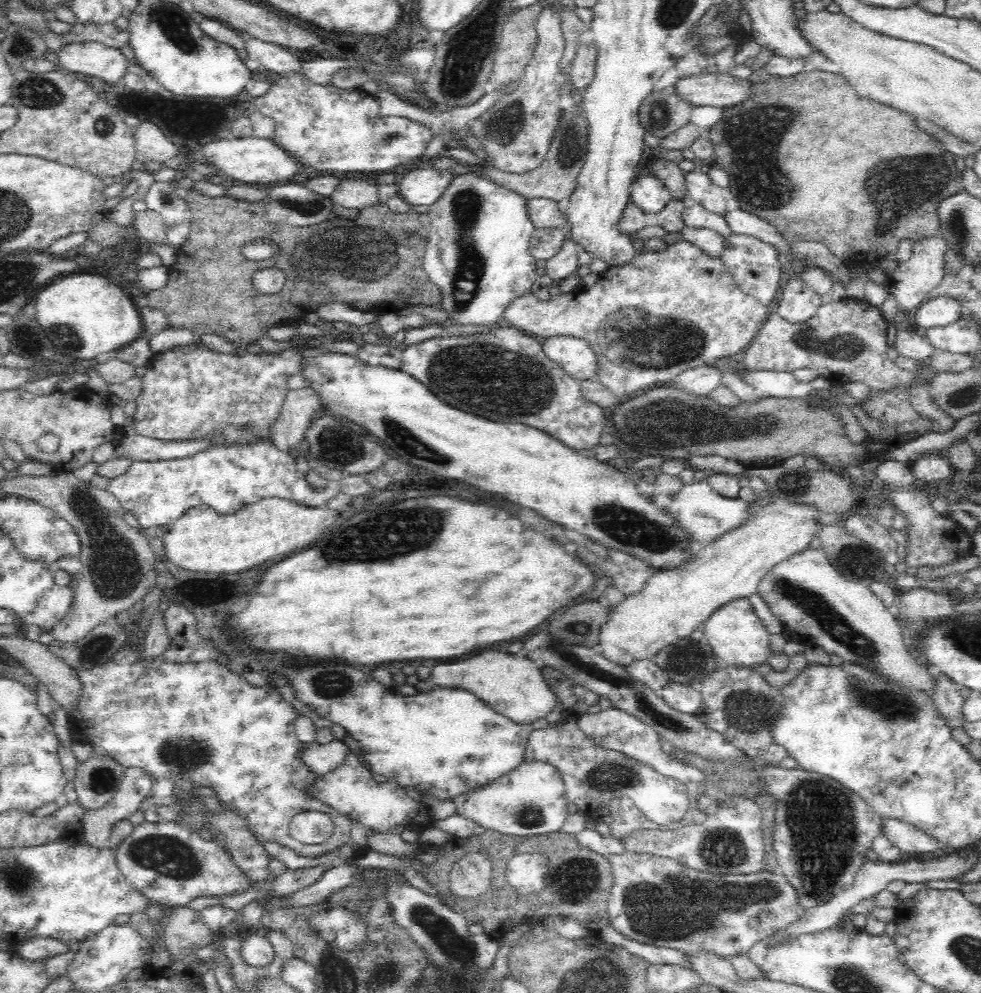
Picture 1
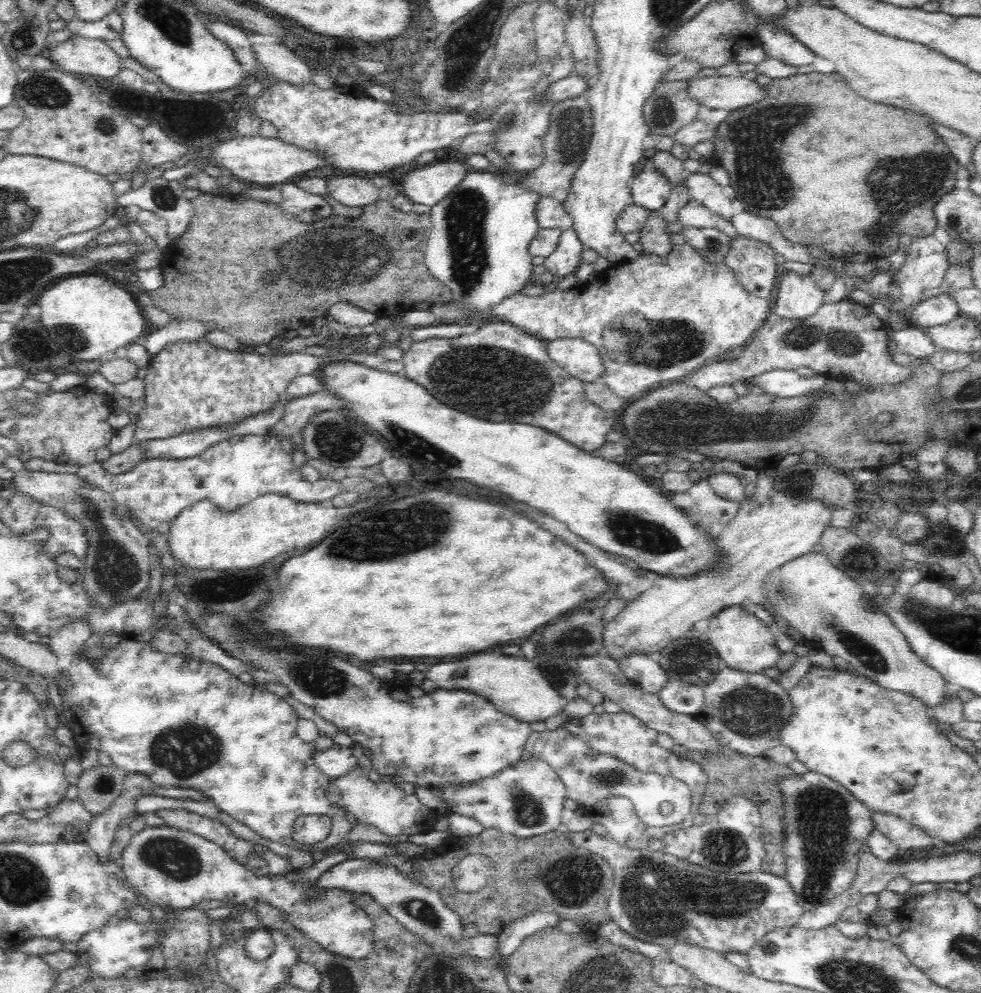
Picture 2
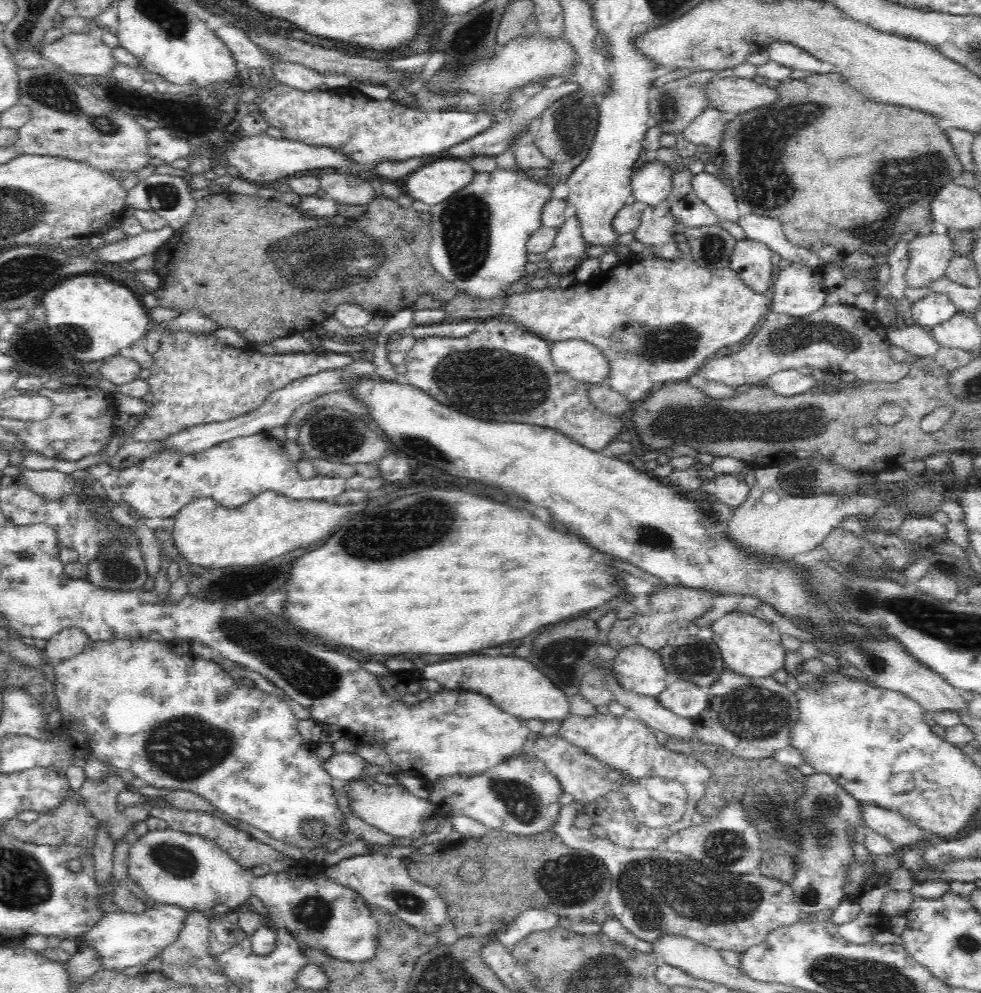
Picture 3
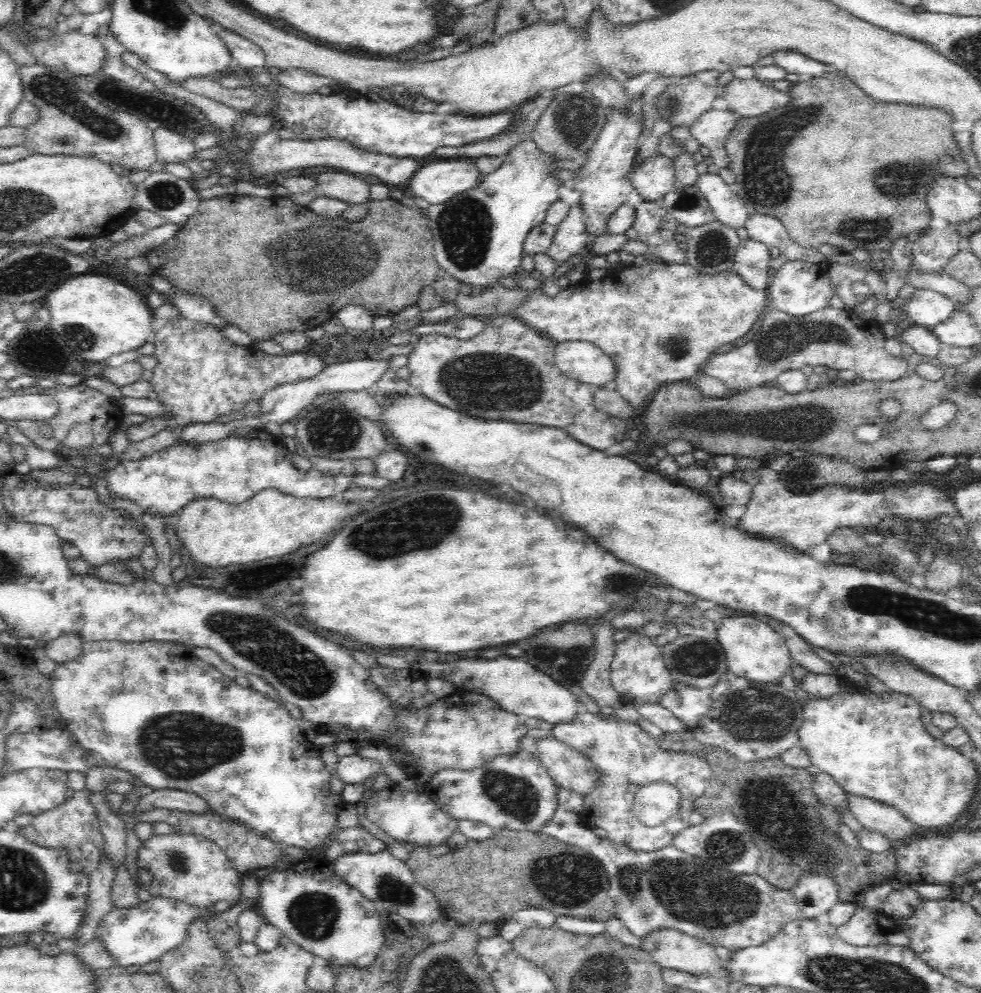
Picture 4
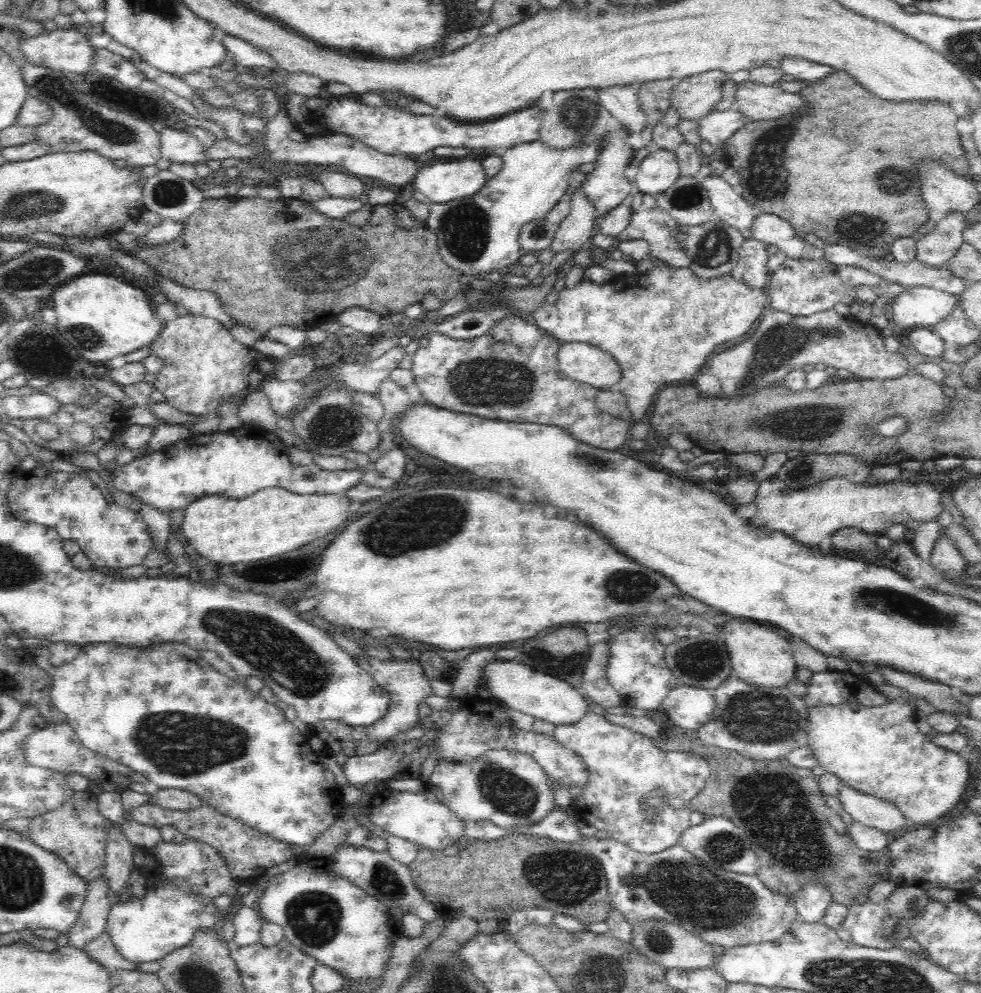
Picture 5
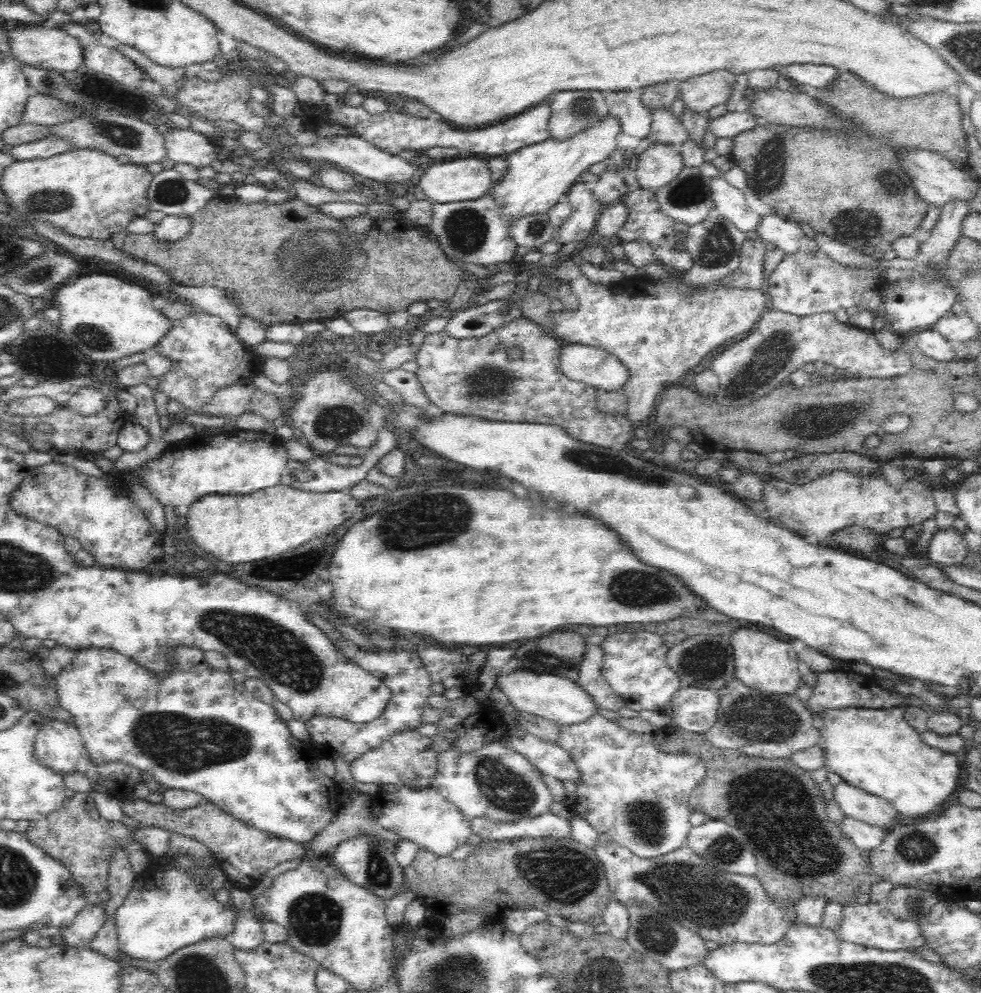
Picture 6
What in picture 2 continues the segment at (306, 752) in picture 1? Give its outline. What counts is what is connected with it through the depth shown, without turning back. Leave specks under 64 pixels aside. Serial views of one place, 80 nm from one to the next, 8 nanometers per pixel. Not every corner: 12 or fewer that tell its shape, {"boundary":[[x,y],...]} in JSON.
{"boundary":[[350,747],[315,749],[312,761],[329,778],[356,766]]}

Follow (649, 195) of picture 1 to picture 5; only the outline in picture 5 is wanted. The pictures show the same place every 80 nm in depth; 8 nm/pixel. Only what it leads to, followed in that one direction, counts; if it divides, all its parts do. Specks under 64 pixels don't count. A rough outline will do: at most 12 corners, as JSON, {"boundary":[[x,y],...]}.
{"boundary":[[656,150],[642,160],[633,184],[656,197],[678,178],[675,153]]}

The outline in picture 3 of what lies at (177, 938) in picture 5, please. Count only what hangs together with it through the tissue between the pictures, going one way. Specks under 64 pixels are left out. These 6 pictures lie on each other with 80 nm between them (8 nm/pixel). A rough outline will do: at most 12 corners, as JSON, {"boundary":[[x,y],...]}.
{"boundary":[[188,910],[108,912],[82,936],[102,971],[142,967],[176,940]]}

